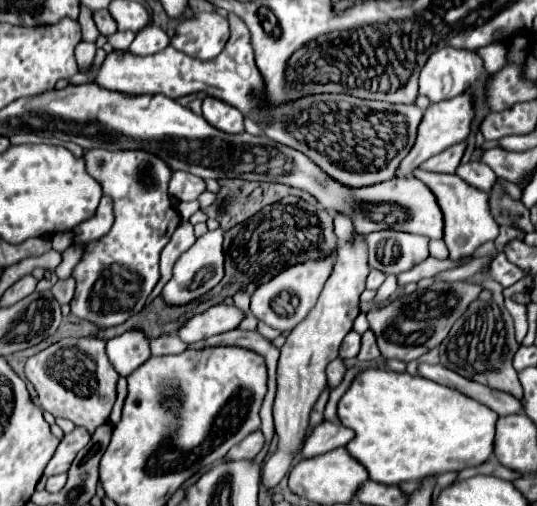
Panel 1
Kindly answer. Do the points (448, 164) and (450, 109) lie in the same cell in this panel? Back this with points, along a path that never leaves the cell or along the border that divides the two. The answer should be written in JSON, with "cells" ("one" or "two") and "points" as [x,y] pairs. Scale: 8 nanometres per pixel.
{"cells":"two","points":[[420,167],[420,165],[422,163],[425,163],[425,160],[428,160],[431,156],[444,152],[453,144],[458,144],[459,142],[465,141]]}

